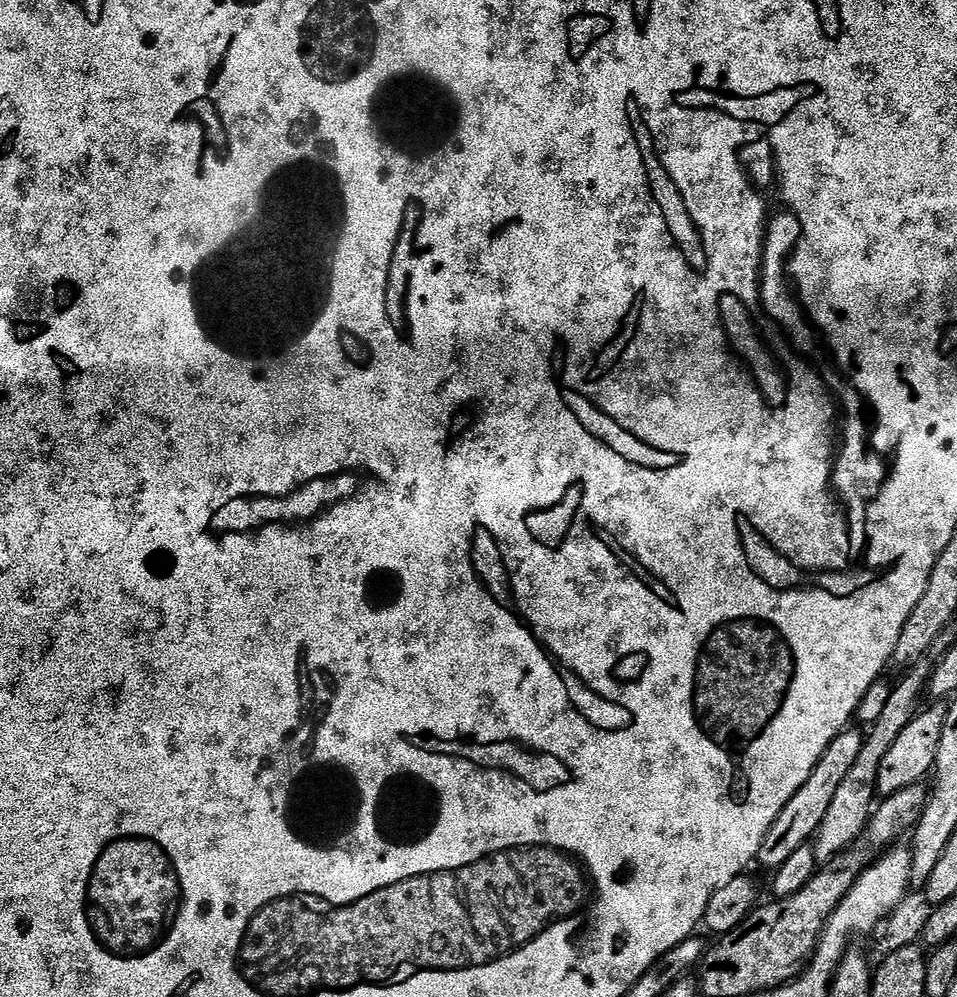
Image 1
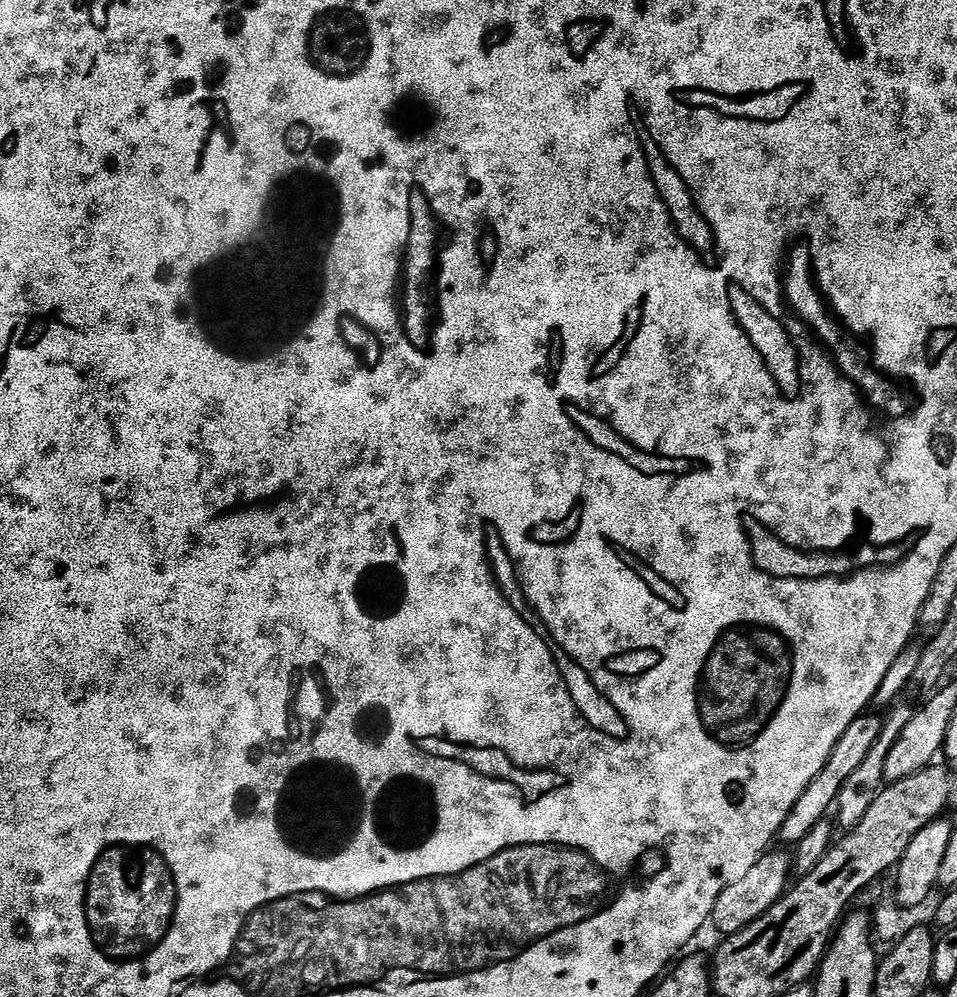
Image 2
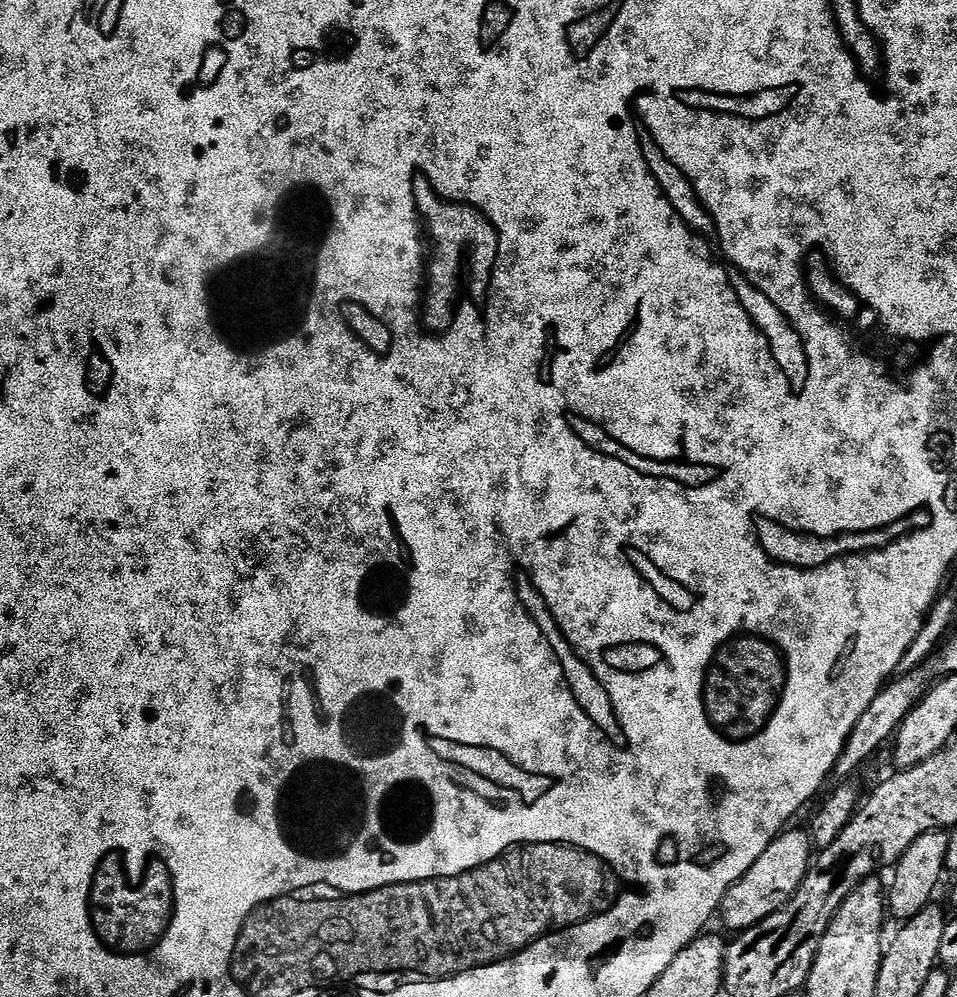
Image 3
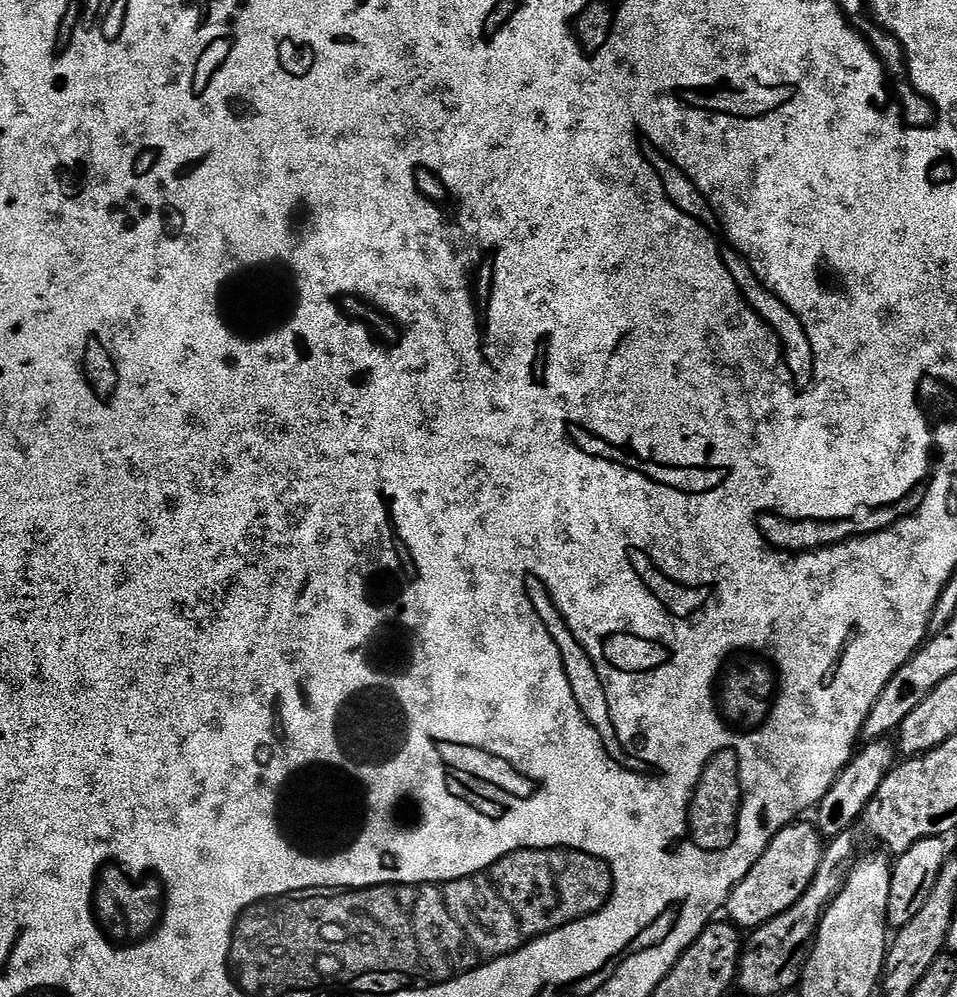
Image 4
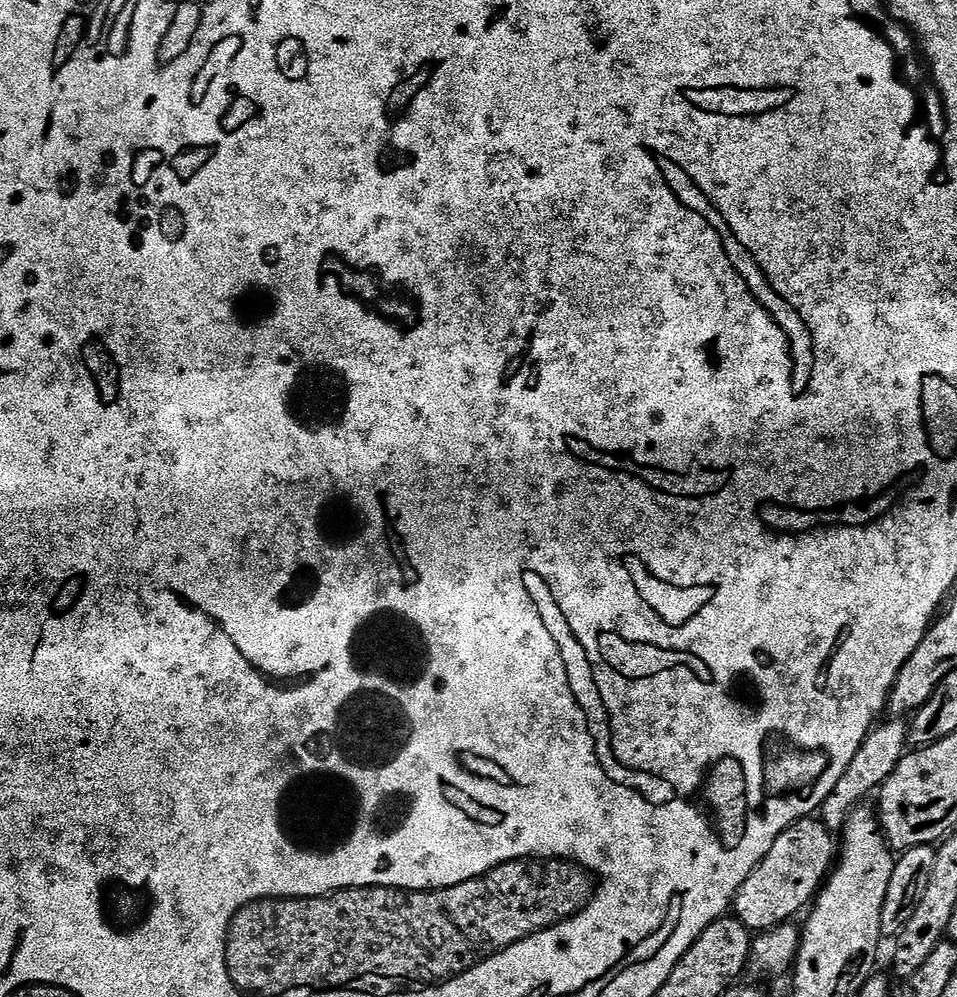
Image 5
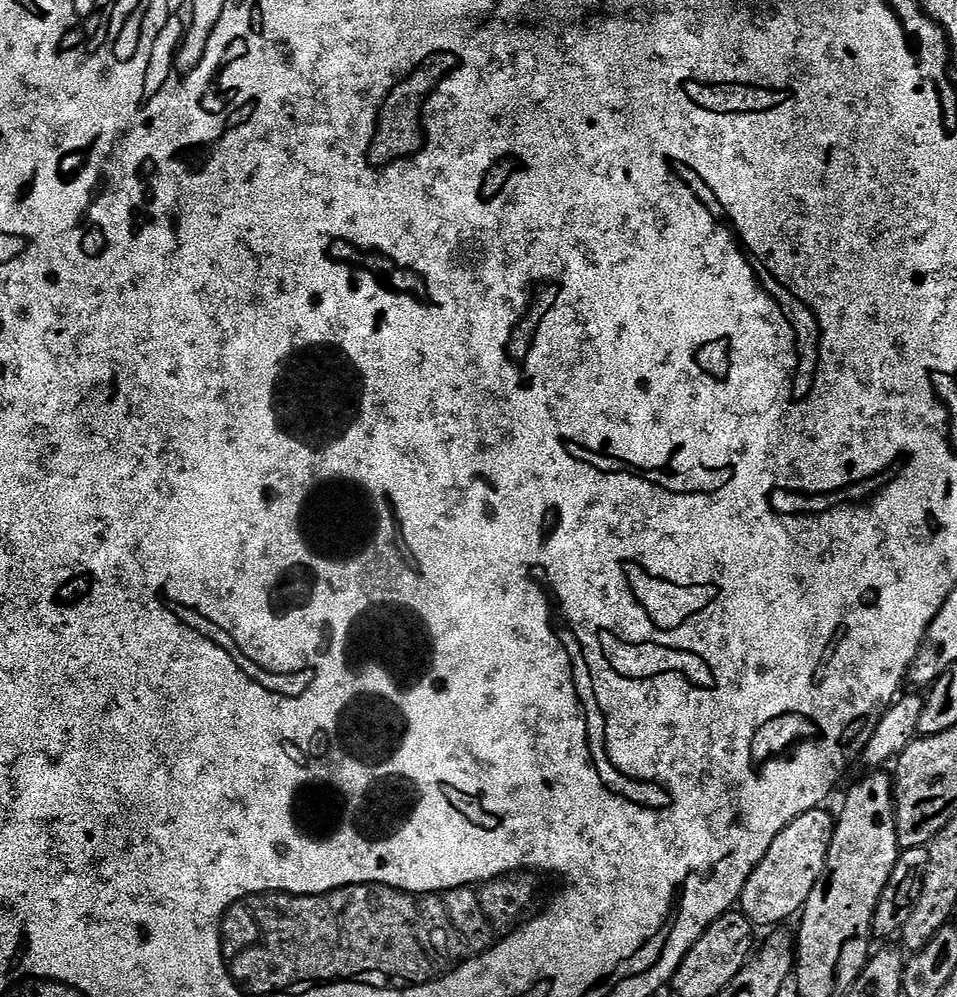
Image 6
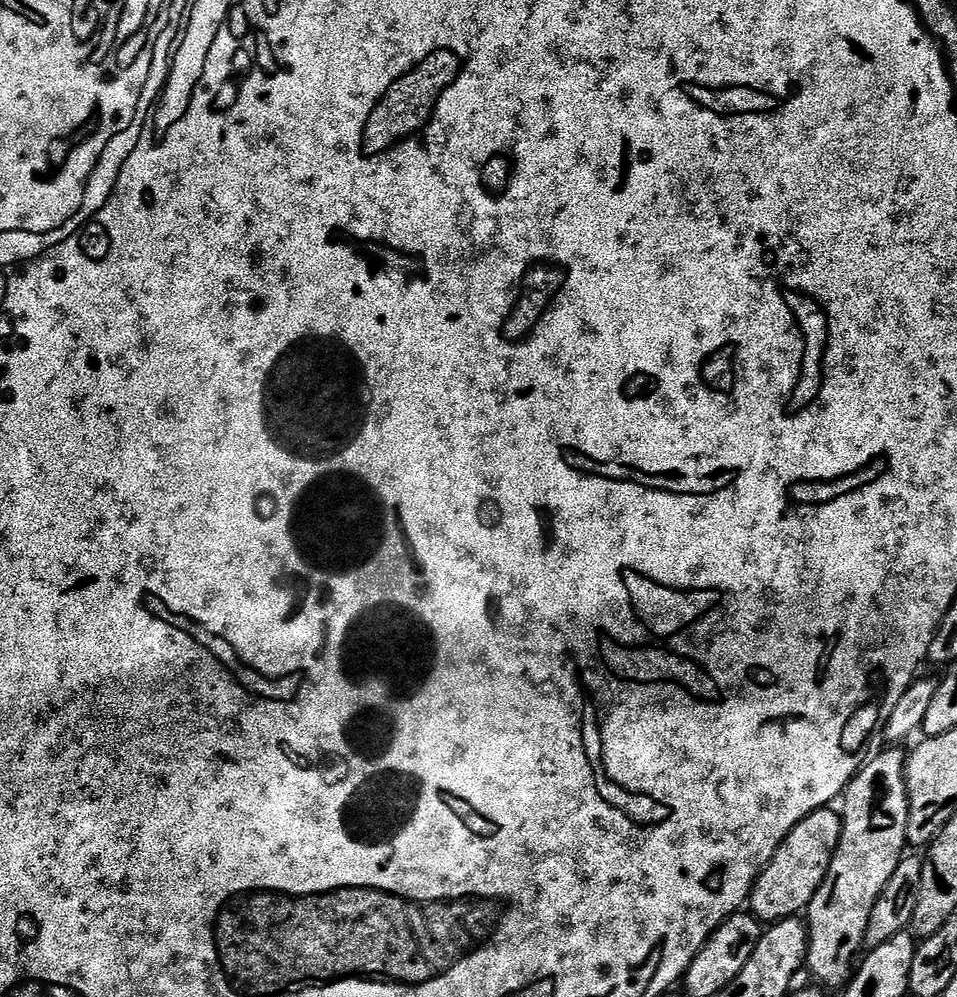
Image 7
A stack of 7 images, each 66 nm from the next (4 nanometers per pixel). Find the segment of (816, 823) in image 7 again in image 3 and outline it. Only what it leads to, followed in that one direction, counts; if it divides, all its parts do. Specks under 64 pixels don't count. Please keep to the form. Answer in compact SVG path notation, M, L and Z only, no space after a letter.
M785 830L774 842L770 842L770 846L762 850L762 858L758 858L758 862L754 862L754 866L750 866L750 870L746 870L746 874L742 874L742 878L738 878L738 882L734 882L734 886L730 886L730 890L722 898L718 920L732 934L745 932L747 928L770 918L770 914L782 910L782 906L786 906L786 902L794 898L798 886L802 886L814 859L812 837L807 831L792 831Z

